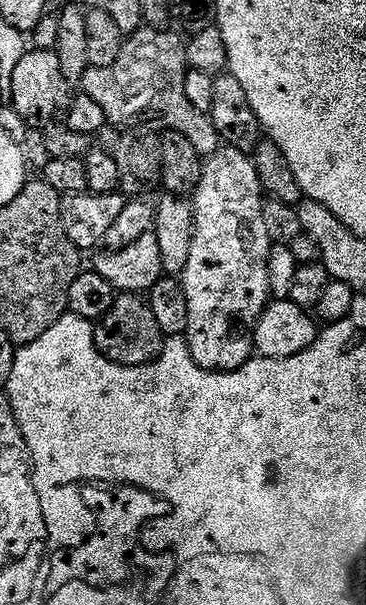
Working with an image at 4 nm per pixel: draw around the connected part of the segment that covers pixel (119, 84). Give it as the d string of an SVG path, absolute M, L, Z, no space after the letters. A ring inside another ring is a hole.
M141 27L123 40L112 67L86 69L81 92L102 108L115 130L154 131L156 135L172 130L186 137L201 159L207 159L221 150L222 140L211 118L205 112L197 113L188 97L185 49L183 38L166 33L164 29Z

